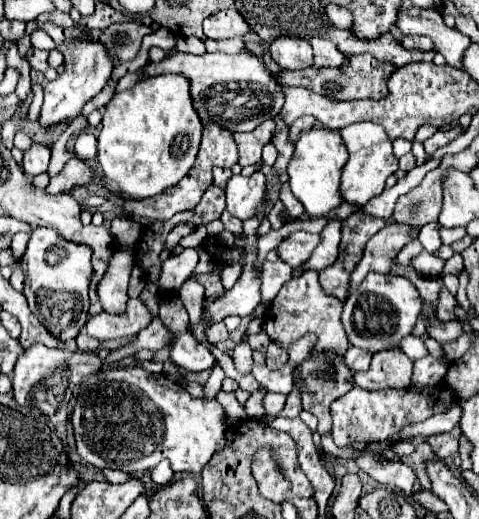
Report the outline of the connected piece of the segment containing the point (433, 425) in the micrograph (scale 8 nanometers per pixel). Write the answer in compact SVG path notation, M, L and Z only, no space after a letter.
M454 403L454 407L446 409L440 415L432 415L428 421L422 423L414 423L414 425L406 425L400 433L392 435L386 443L392 443L396 439L412 439L412 437L430 437L430 435L438 435L438 433L452 433L454 429L458 429L458 421L460 421L460 411L462 407L458 403Z

